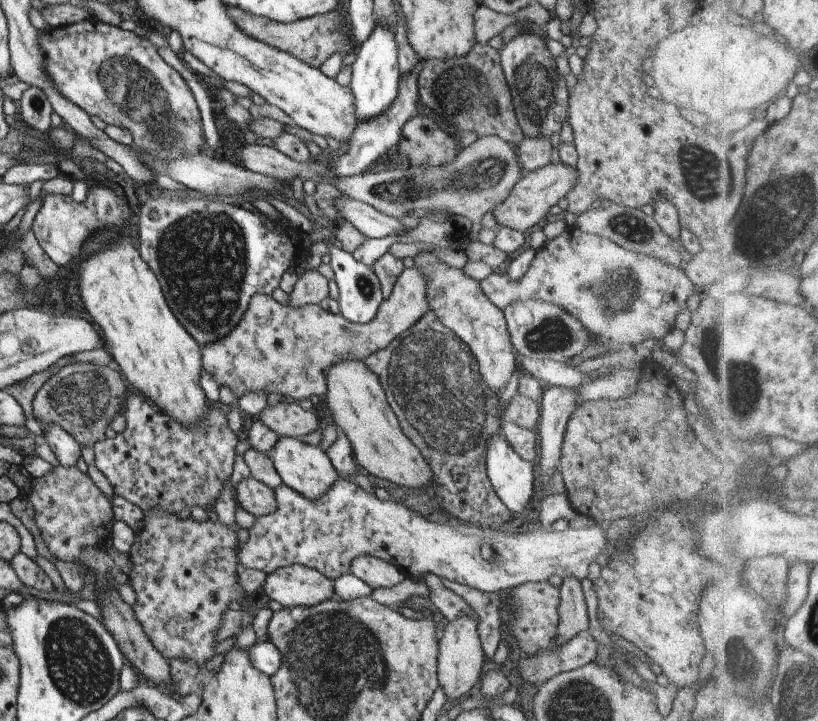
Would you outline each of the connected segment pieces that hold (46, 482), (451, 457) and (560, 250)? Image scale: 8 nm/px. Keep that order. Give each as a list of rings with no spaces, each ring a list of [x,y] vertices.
[[[57,465],[50,474],[33,478],[27,498],[34,510],[34,521],[44,543],[59,560],[77,562],[81,548],[99,548],[109,536],[114,518],[110,502],[76,466]]]
[[[428,310],[415,324],[396,336],[387,346],[375,349],[363,362],[377,375],[387,404],[397,417],[403,434],[420,452],[423,460],[431,466],[431,472],[435,474],[435,496],[439,496],[439,504],[443,504],[445,512],[451,512],[455,520],[467,520],[467,524],[481,526],[483,529],[508,529],[513,512],[493,492],[485,466],[486,440],[494,433],[500,432],[503,424],[502,414],[499,418],[498,392],[491,391],[480,378],[478,366],[471,358],[466,344],[445,328],[433,312]]]
[[[567,226],[557,237],[554,237],[551,240],[546,240],[544,244],[535,251],[533,260],[531,260],[527,272],[525,272],[519,280],[511,280],[507,275],[491,273],[486,279],[483,279],[478,283],[483,294],[500,309],[504,309],[512,302],[526,301],[529,299],[533,299],[534,301],[545,301],[557,305],[559,308],[567,311],[573,318],[576,318],[581,326],[587,330],[588,338],[592,337],[592,342],[589,342],[587,345],[605,344],[608,353],[617,352],[621,349],[634,348],[635,344],[639,345],[639,343],[643,342],[646,338],[661,341],[663,336],[673,328],[673,319],[675,318],[675,315],[686,309],[685,300],[697,291],[694,284],[690,281],[690,278],[685,276],[681,269],[673,268],[672,266],[665,264],[663,261],[657,260],[655,257],[648,257],[641,253],[634,253],[625,250],[605,237],[591,233],[583,233],[575,226]]]

